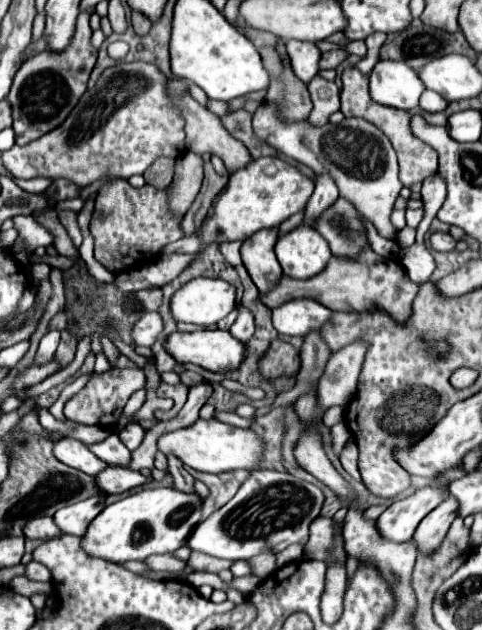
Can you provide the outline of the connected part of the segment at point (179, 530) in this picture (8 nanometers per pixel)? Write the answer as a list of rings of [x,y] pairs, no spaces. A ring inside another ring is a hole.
[[[156,487],[132,493],[108,505],[90,525],[82,537],[82,547],[88,555],[124,563],[130,559],[144,561],[154,553],[172,553],[186,543],[192,529],[202,515],[202,497],[198,493],[184,493],[176,487]]]

